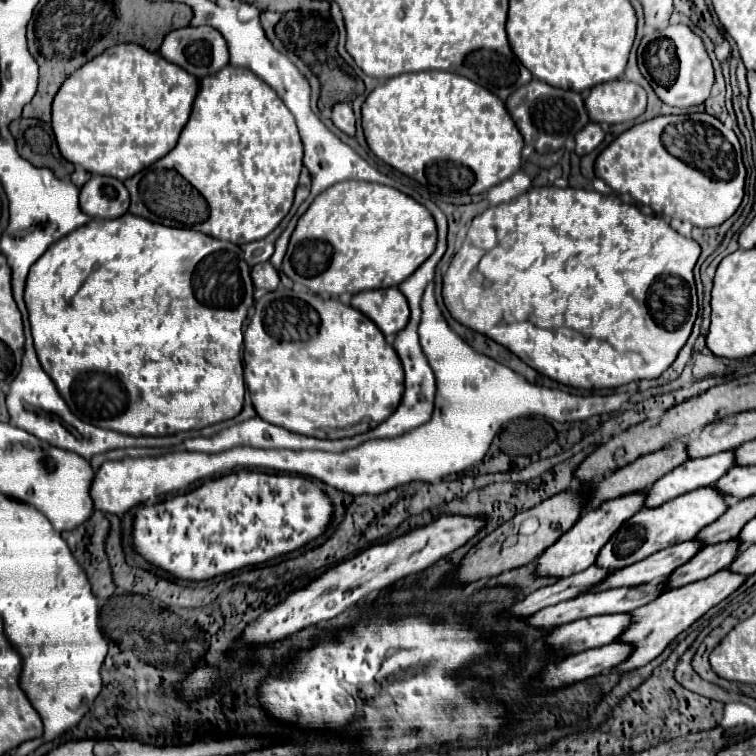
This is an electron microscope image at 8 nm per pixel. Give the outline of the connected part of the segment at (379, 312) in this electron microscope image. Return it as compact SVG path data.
M397 287L357 293L351 299L351 307L365 313L387 337L387 343L395 341L395 335L409 323L409 303Z

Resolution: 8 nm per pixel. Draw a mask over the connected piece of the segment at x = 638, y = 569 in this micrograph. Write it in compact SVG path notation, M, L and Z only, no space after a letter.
M691 539L691 541L683 541L679 545L673 545L669 549L661 549L657 553L653 553L653 557L647 557L645 561L639 561L625 569L617 569L617 577L609 577L609 581L605 581L605 585L601 585L601 589L625 587L625 585L637 587L637 585L649 583L659 577L669 577L677 567L691 561L703 547L705 547L705 543Z

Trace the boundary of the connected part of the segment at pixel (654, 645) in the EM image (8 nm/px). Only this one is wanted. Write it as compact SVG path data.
M723 569L723 571L717 571L715 575L711 575L707 579L701 579L697 583L689 583L689 585L671 589L669 593L663 593L661 597L657 597L657 601L653 601L649 605L643 605L641 609L635 609L633 617L637 617L639 623L633 625L633 631L629 631L621 639L631 641L633 645L637 645L637 649L633 651L633 657L629 657L627 663L617 665L615 669L621 673L625 669L647 665L649 661L653 661L655 657L659 657L671 641L675 641L683 631L687 631L711 607L719 605L723 599L727 599L731 593L735 593L745 581L747 581L747 575L735 573L731 569Z

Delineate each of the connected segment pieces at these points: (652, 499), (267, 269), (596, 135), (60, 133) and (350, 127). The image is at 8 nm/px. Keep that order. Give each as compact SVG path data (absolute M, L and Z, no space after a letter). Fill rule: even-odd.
M723 451L709 457L689 459L681 463L677 469L669 471L657 485L649 489L649 501L645 505L661 505L681 493L693 491L697 487L717 483L731 467L735 465L735 453Z
M271 263L265 265L255 265L253 267L253 286L254 286L254 299L260 299L265 293L275 291L279 285L279 273L275 271L275 267Z
M589 123L585 125L585 129L581 129L581 133L577 133L575 137L575 153L577 155L587 155L591 153L599 143L603 141L603 129L597 123Z
M137 43L109 47L61 85L53 101L53 133L61 155L97 175L127 179L165 157L189 121L199 79Z
M337 103L333 107L333 123L337 129L341 129L345 135L349 137L355 137L355 115L353 115L353 109L345 103Z

